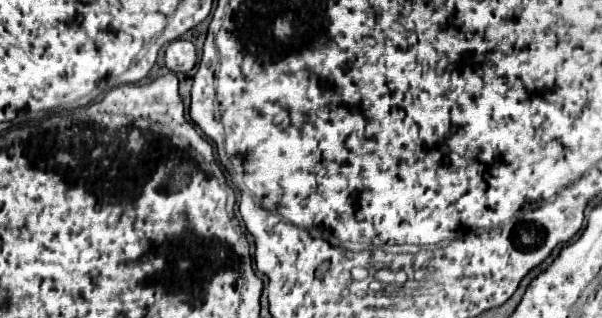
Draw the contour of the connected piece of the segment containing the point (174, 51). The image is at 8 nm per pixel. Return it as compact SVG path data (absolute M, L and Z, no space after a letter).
M172 41L166 49L166 67L174 73L188 73L196 59L196 47L190 41Z

